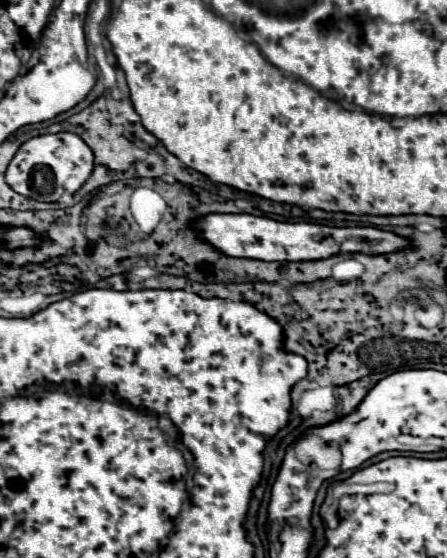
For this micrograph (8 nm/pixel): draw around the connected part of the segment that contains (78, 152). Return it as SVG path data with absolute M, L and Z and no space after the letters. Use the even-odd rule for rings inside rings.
M74 133L40 135L26 141L6 169L6 183L34 201L58 201L58 191L76 193L94 169L92 149ZM40 165L40 167L36 167Z

